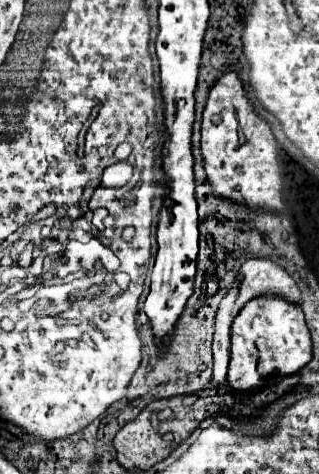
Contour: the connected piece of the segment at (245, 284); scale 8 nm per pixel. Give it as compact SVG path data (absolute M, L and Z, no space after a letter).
M248 258L236 272L236 282L232 284L232 288L226 292L226 296L222 298L220 306L218 306L218 314L216 314L216 332L214 332L214 386L224 384L226 382L226 372L228 372L228 360L230 360L230 324L236 318L238 310L246 304L246 300L258 296L258 294L278 294L290 302L300 302L300 290L296 286L296 282L290 278L290 274L276 262L272 262L270 258Z

